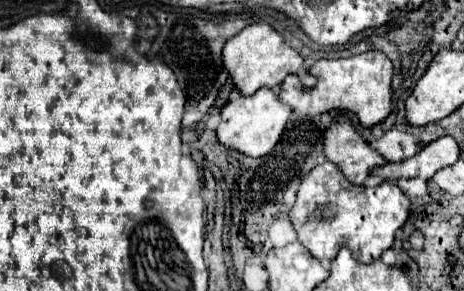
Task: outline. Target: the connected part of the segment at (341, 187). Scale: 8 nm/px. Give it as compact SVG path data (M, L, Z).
M324 162L304 178L296 204L290 210L290 220L298 232L298 242L302 242L312 256L332 260L336 252L346 246L360 262L372 262L392 246L396 230L402 228L410 216L410 206L410 198L394 182L382 182L374 188L356 186L344 178L336 164Z

